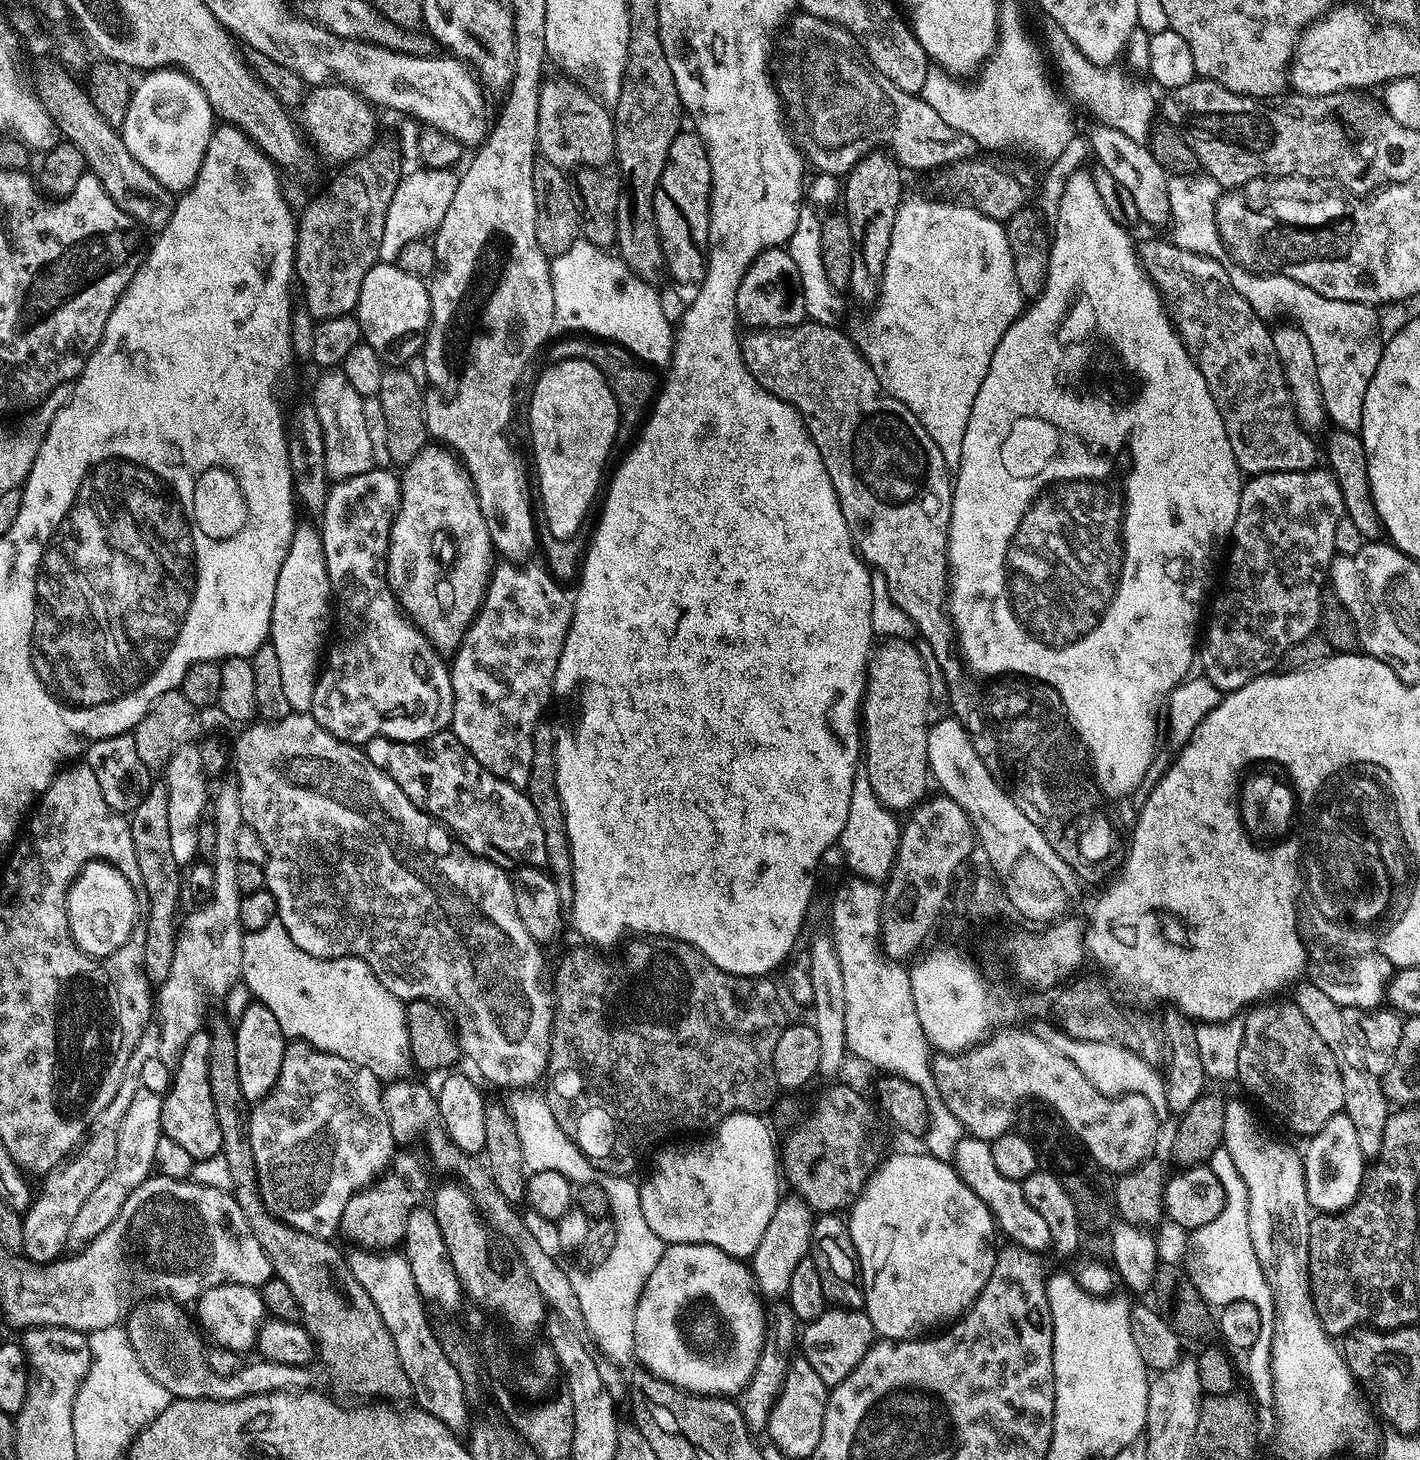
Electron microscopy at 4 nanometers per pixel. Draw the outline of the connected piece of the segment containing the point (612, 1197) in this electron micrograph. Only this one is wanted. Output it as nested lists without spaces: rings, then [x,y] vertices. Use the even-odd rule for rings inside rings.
[[[538,1098],[534,1104],[520,1104],[519,1122],[518,1138],[521,1139],[524,1163],[529,1173],[557,1171],[576,1186],[595,1181],[609,1198],[610,1223],[616,1227],[616,1233],[612,1236],[612,1249],[605,1254],[604,1261],[597,1268],[590,1269],[585,1276],[573,1275],[572,1282],[595,1347],[612,1362],[627,1366],[636,1360],[636,1307],[650,1274],[654,1274],[654,1266],[658,1266],[662,1258],[666,1245],[658,1238],[658,1234],[654,1234],[654,1230],[650,1230],[650,1222],[646,1222],[646,1214],[642,1214],[637,1181],[632,1181],[628,1176],[609,1176],[607,1172],[598,1171],[596,1165],[576,1145],[575,1139],[560,1129],[559,1122],[552,1117],[551,1106],[544,1098]]]

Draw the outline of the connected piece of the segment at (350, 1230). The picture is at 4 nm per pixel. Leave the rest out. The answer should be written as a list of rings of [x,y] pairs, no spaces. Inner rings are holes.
[[[379,1177],[371,1186],[361,1188],[346,1202],[338,1229],[339,1235],[353,1240],[353,1245],[369,1249],[375,1253],[386,1253],[396,1250],[404,1243],[406,1218],[416,1207],[412,1205],[412,1192],[400,1184],[400,1180],[385,1180]]]

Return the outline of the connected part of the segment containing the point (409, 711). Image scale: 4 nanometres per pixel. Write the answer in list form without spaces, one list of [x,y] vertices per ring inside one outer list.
[[[374,466],[366,474],[354,474],[354,478],[335,481],[329,487],[324,511],[318,520],[326,570],[336,603],[334,628],[340,631],[340,637],[336,641],[333,639],[327,649],[326,663],[316,682],[310,714],[327,732],[357,746],[367,744],[375,736],[423,742],[438,729],[444,730],[451,725],[454,710],[449,665],[440,661],[443,660],[441,653],[400,611],[388,584],[390,530],[400,509],[400,476],[393,472]]]

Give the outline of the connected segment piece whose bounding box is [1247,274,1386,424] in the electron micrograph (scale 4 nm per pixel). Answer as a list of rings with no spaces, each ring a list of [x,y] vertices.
[[[1264,274],[1259,280],[1260,293],[1247,293],[1250,306],[1262,318],[1285,316],[1285,321],[1291,322],[1309,338],[1327,415],[1356,416],[1356,420],[1363,424],[1366,391],[1360,392],[1360,388],[1370,386],[1386,347],[1385,337],[1380,337],[1377,309],[1349,300],[1326,298],[1302,286],[1302,282],[1294,282],[1294,278]]]

